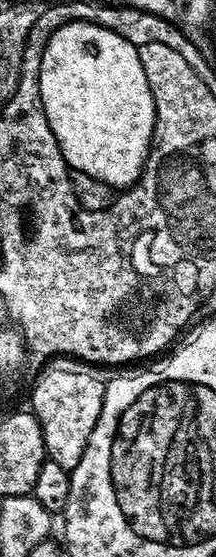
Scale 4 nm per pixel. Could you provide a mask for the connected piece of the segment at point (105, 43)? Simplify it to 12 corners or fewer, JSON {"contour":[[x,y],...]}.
{"contour":[[70,22],[40,63],[72,172],[113,190],[156,133],[141,49]]}

